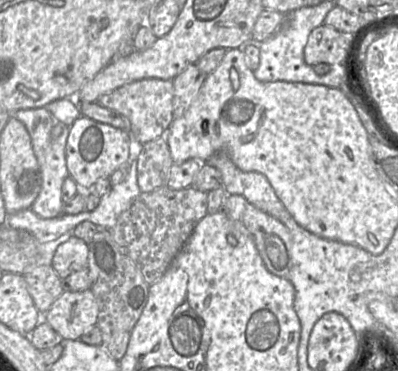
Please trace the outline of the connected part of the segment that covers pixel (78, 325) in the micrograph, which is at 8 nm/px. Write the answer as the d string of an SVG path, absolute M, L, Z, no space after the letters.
M91 289L64 291L45 313L45 321L65 340L79 340L88 330L97 326L99 307Z

